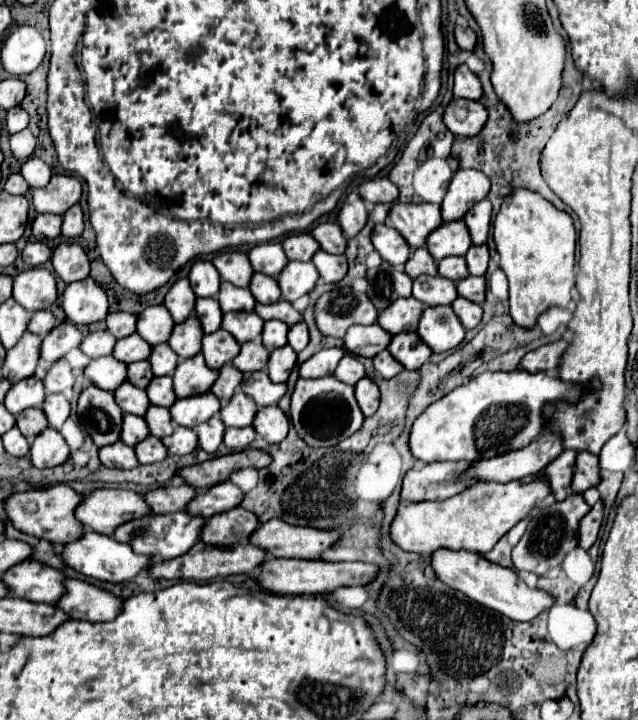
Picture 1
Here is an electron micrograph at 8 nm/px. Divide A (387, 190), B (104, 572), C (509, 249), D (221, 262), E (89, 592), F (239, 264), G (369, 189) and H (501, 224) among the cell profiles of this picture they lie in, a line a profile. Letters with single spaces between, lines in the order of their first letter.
A G
B
C H
D F
E

